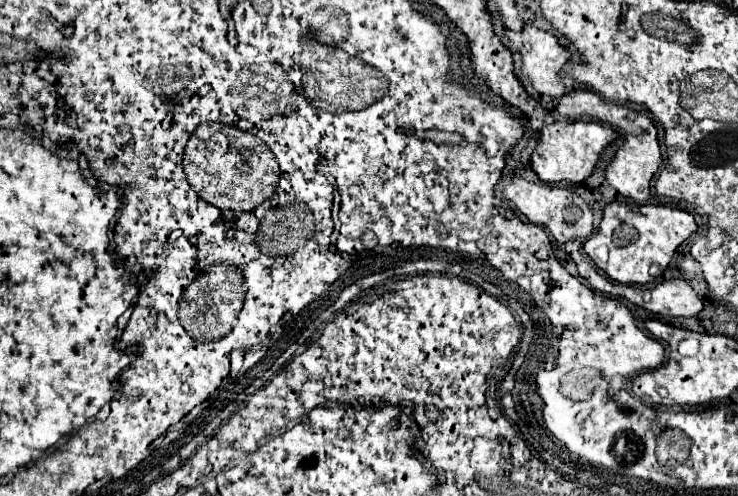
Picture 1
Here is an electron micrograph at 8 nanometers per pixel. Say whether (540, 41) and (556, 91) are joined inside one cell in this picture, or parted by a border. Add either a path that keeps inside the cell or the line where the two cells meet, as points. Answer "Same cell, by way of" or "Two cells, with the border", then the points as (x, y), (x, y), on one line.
Same cell, by way of (543, 66)

